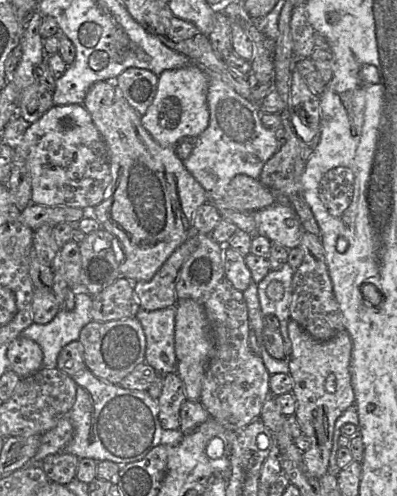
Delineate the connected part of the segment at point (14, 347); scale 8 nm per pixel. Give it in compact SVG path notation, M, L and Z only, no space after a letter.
M20 335L7 344L7 357L12 371L20 378L28 377L43 366L43 352L33 340Z

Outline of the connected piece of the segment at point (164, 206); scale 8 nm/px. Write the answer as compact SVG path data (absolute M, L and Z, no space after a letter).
M98 81L82 103L106 143L112 181L104 200L91 211L101 229L115 236L124 251L120 276L133 284L150 281L170 256L194 233L196 210L209 203L204 189L185 168L172 147L163 147L141 124L141 115L127 102L115 81Z

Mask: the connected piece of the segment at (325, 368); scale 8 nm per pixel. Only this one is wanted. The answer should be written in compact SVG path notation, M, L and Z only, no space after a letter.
M293 319L289 320L288 334L292 345L289 368L294 380L295 415L302 433L310 441L309 449L302 455L303 463L306 472L319 479L329 471L336 420L355 404L350 373L352 340L343 331L329 340L318 341Z

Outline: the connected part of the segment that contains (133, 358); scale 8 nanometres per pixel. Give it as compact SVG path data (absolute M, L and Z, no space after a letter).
M136 317L109 322L89 322L81 331L79 341L84 348L84 362L97 378L118 385L138 365L145 362L146 337Z

